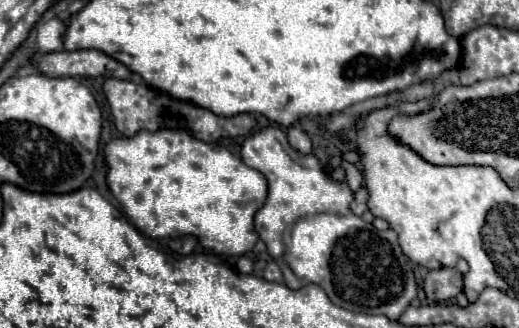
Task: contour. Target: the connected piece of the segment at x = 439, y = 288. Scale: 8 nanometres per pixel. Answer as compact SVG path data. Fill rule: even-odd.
M460 259L454 269L430 271L424 281L424 293L430 301L448 301L462 291L462 273L466 273L466 261Z

